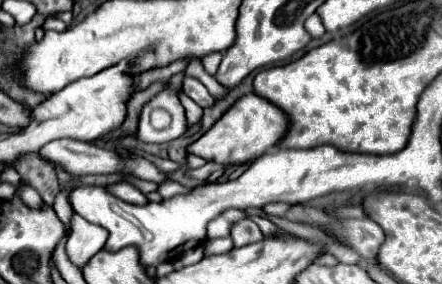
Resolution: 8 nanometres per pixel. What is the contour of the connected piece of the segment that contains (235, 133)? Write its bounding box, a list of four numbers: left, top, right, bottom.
[189,94,289,164]

